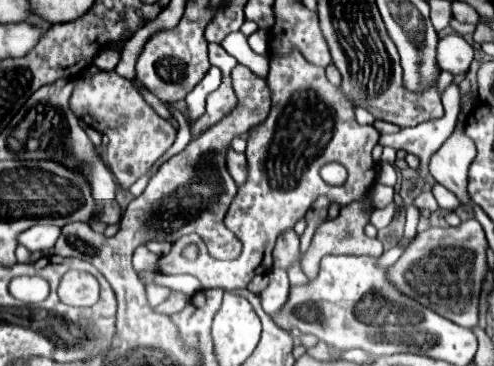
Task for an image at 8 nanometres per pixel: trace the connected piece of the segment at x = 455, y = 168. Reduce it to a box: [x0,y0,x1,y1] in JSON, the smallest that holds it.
[429,128,475,206]

